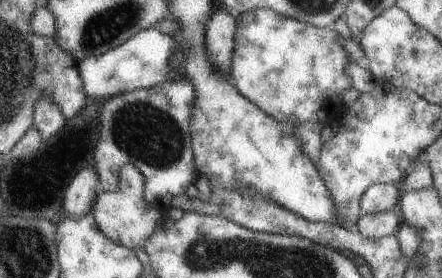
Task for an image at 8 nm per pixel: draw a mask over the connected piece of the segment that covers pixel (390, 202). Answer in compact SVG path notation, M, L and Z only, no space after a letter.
M379 182L370 185L360 197L360 215L394 209L401 195L401 187L396 184Z

